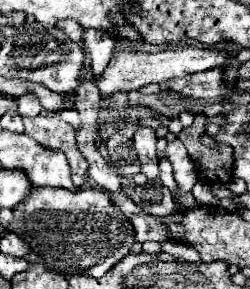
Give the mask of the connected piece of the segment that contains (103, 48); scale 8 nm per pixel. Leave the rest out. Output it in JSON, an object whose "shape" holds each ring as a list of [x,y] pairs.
{"shape":[[[86,30],[82,48],[92,56],[94,76],[100,76],[106,70],[114,54],[114,44],[116,44],[116,38],[112,38],[112,34],[100,34],[100,30]]]}

